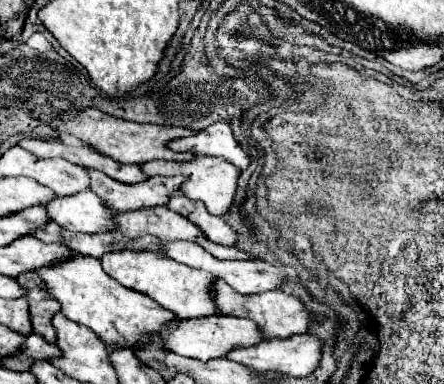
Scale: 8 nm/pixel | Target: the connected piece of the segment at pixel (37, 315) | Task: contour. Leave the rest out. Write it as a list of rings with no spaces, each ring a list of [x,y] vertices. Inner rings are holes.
[[[21,273],[17,283],[25,289],[25,299],[29,303],[29,315],[33,333],[41,335],[45,341],[55,343],[55,331],[51,325],[51,317],[61,309],[61,305],[47,295],[45,283],[35,273]]]

